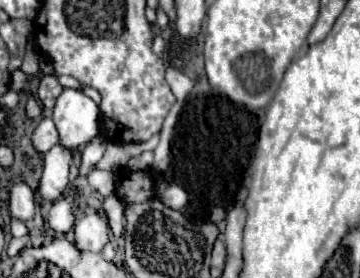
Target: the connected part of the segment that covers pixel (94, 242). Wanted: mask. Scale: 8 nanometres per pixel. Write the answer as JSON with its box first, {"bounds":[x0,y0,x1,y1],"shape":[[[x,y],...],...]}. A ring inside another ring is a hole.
{"bounds":[75,212,109,252],"shape":[[[85,212],[75,222],[75,246],[79,250],[101,252],[109,240],[109,222],[103,212]]]}

